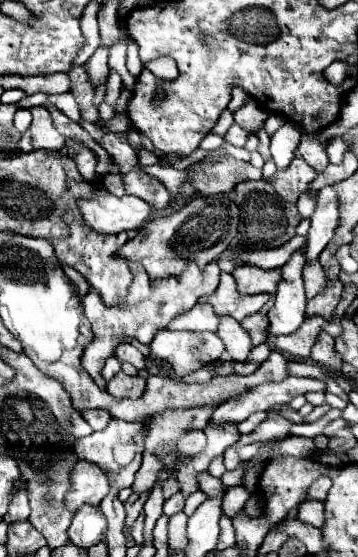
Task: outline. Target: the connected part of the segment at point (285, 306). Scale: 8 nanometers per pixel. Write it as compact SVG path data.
M304 251L294 253L288 261L288 265L280 267L280 285L274 293L274 307L268 311L270 329L268 335L290 335L294 333L302 321L304 321L304 309L306 309L306 295L302 285L302 267L306 263Z

